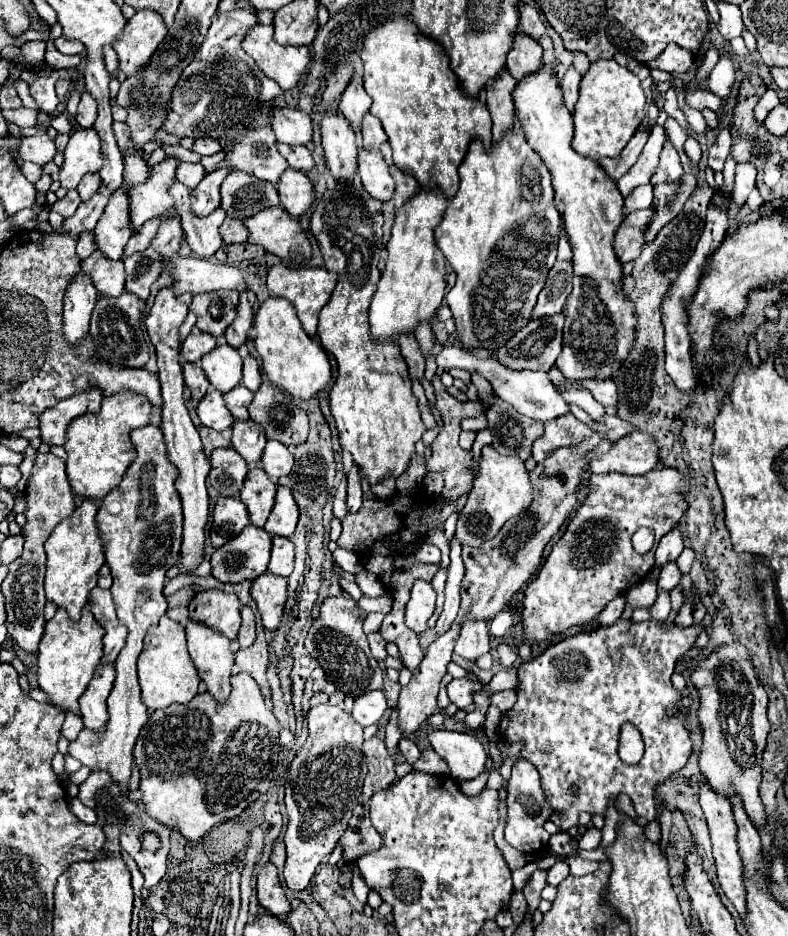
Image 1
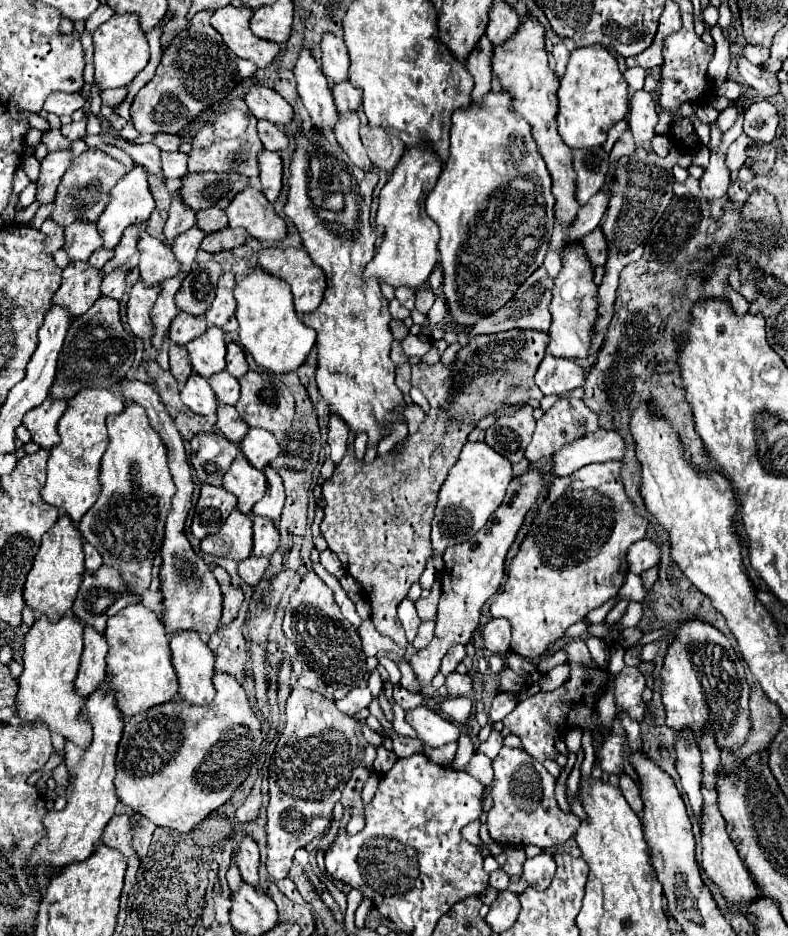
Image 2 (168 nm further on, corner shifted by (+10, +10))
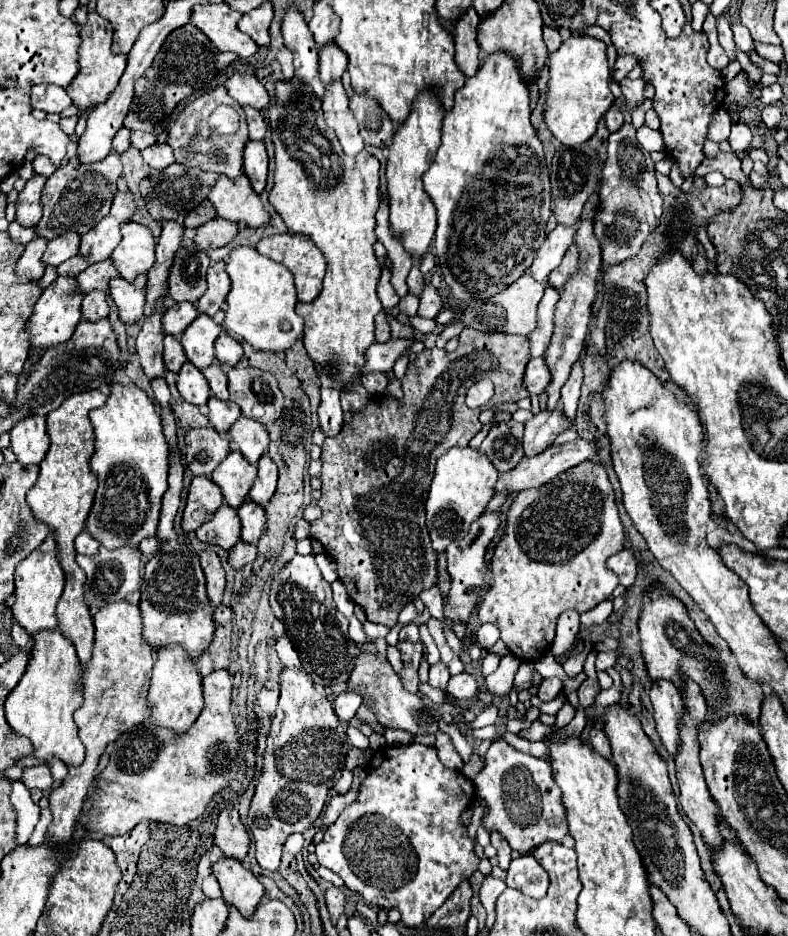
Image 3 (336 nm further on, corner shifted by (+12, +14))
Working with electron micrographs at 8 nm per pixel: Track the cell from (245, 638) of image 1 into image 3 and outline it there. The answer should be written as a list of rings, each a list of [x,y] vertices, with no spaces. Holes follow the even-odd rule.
[[[200,552],[200,564],[206,574],[206,586],[208,586],[208,598],[212,602],[212,608],[218,608],[222,604],[222,596],[226,590],[226,572],[220,564],[218,554],[214,552]]]

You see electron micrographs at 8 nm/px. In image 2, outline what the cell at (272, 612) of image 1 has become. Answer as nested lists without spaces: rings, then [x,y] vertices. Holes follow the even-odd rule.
[[[248,556],[246,560],[242,560],[242,562],[238,562],[238,574],[240,574],[240,578],[246,582],[246,584],[250,584],[250,586],[254,586],[262,576],[264,576],[264,572],[266,572],[266,568],[268,568],[268,558],[262,558],[262,556]]]

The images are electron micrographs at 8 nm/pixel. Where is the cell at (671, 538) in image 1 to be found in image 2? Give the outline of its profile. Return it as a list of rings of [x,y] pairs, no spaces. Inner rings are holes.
[[[642,540],[642,542],[636,542],[628,548],[628,566],[630,566],[630,572],[634,574],[642,574],[646,572],[648,568],[656,566],[658,560],[660,560],[660,546],[656,542],[650,542],[650,540]]]

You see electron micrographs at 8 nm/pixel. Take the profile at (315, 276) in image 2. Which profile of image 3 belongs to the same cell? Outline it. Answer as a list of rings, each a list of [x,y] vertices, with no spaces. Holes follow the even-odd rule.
[[[276,234],[262,238],[256,246],[262,256],[268,256],[274,262],[288,266],[294,276],[294,284],[298,290],[300,302],[312,302],[320,290],[324,280],[324,256],[316,250],[316,246],[298,234]]]

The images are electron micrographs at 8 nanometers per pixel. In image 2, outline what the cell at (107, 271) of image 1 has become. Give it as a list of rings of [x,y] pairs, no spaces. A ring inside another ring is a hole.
[[[70,262],[62,272],[62,284],[52,304],[66,308],[68,316],[74,320],[100,298],[100,282],[100,272],[88,266],[88,262]]]

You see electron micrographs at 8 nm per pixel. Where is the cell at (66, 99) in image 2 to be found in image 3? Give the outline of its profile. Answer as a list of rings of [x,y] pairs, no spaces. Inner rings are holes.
[[[38,84],[32,88],[32,106],[46,114],[62,112],[64,108],[72,106],[72,98],[66,94],[64,88],[54,84]]]

